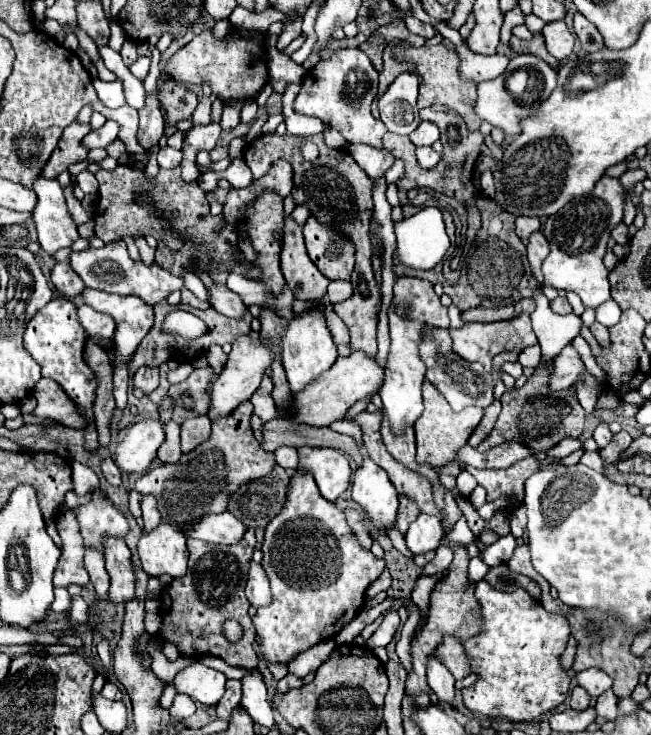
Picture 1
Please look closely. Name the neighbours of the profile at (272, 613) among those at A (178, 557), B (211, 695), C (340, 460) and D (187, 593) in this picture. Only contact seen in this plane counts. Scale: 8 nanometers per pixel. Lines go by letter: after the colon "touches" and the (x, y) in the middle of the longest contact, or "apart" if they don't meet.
A: apart
B: apart
C: touches (315, 484)
D: touches (254, 626)

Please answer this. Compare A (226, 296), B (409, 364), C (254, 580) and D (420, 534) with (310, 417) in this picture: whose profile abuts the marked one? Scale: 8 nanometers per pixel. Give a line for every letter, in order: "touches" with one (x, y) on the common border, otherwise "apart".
A: apart
B: touches (383, 380)
C: apart
D: apart

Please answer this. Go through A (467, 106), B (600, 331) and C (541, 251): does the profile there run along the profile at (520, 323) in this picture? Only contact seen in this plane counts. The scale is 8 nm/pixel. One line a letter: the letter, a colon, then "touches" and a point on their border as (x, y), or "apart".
A: apart
B: apart
C: apart

